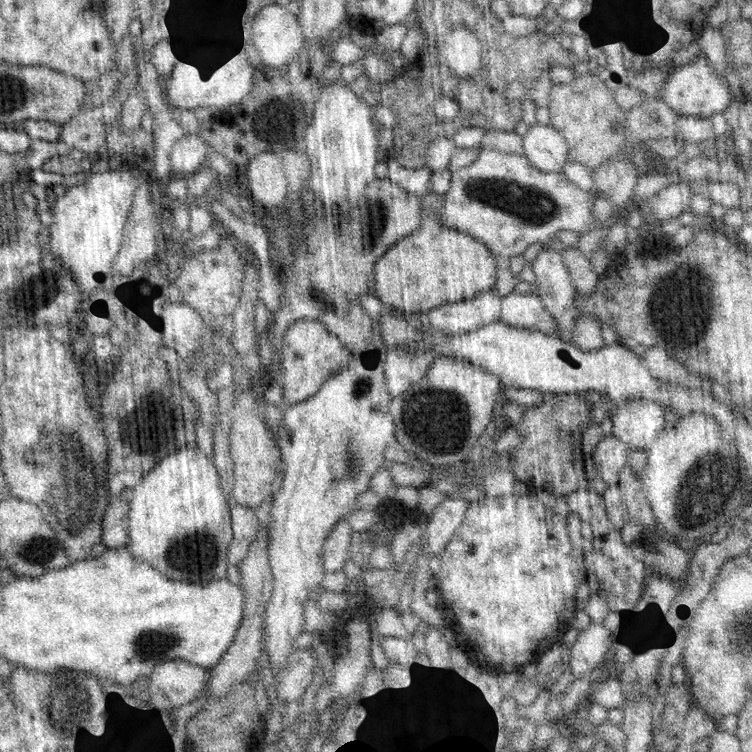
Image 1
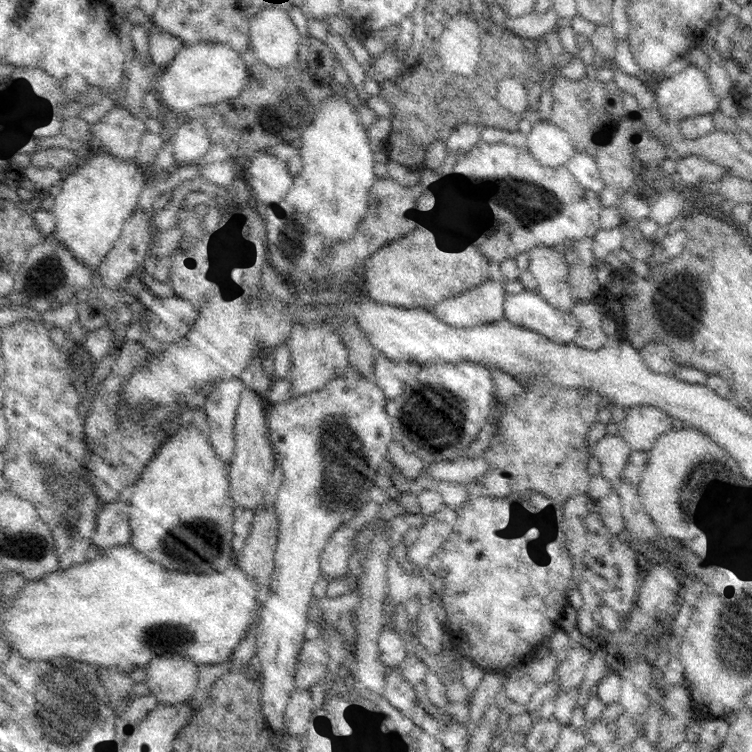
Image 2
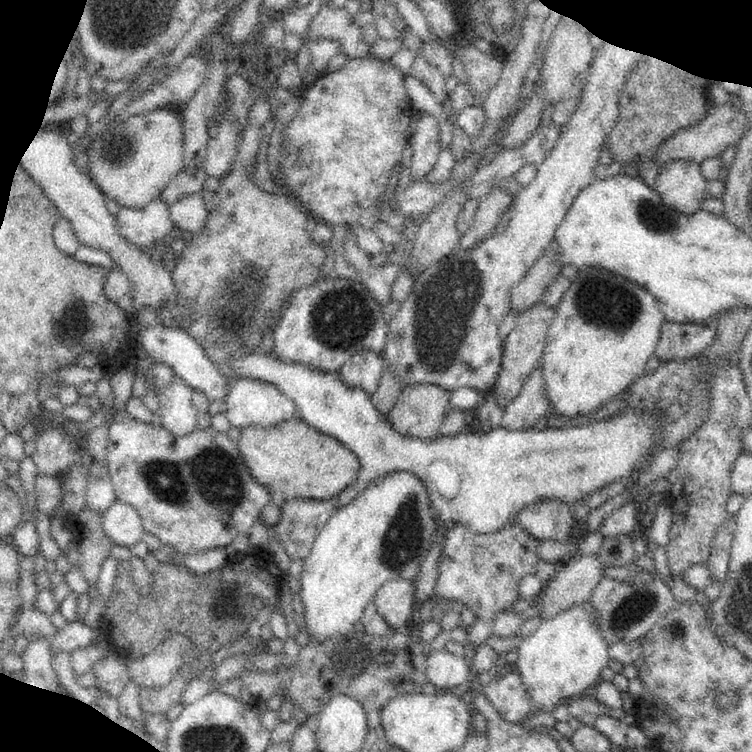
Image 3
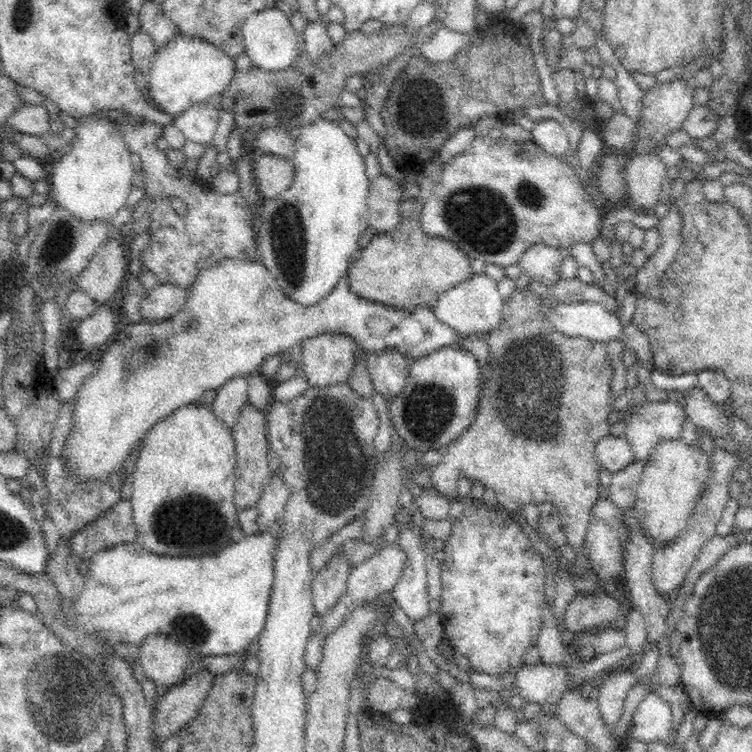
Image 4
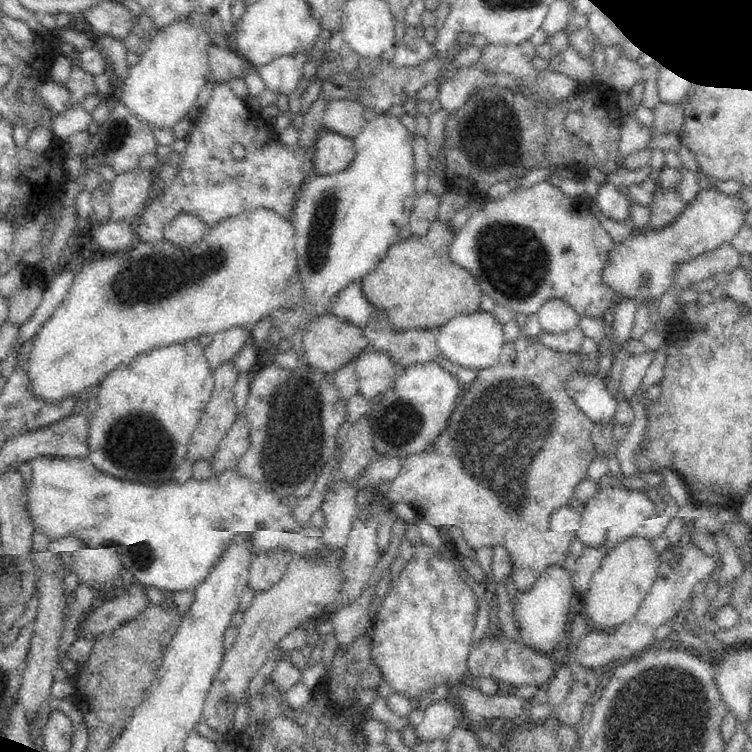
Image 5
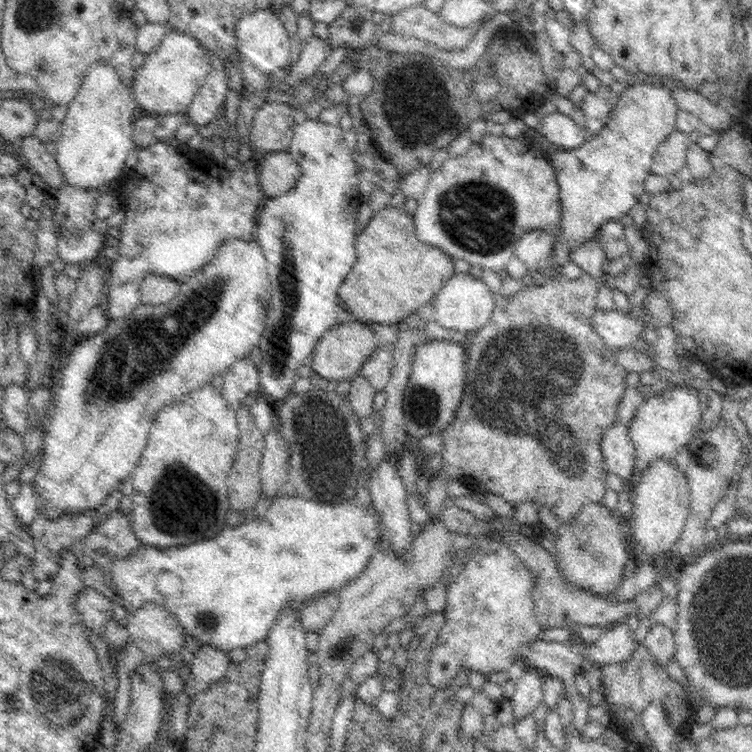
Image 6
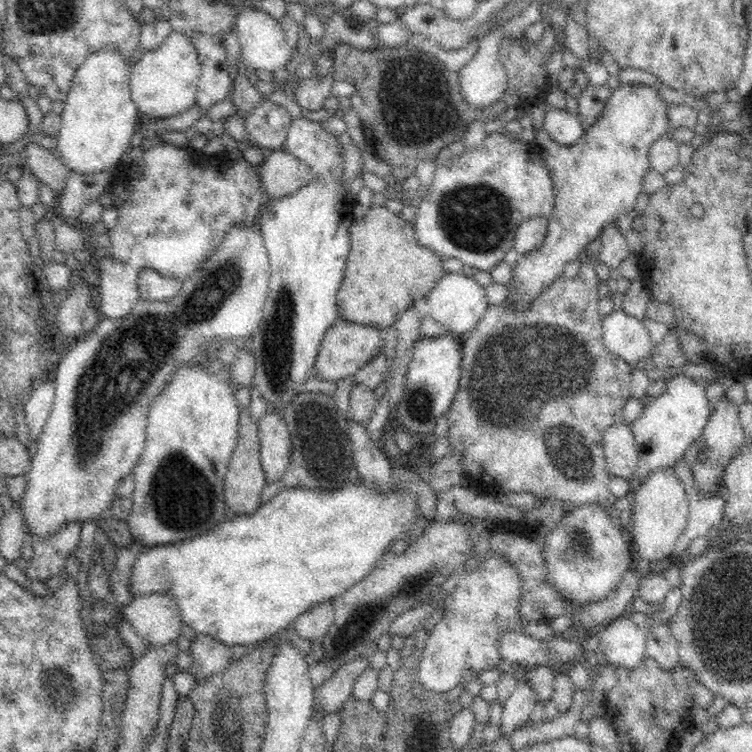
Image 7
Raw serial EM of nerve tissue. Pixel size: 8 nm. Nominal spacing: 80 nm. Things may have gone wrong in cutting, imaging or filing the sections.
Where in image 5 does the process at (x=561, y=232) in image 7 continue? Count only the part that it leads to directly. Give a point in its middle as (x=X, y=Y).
(x=642, y=268)

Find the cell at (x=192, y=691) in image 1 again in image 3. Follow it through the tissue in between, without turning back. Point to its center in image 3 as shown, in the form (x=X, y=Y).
(x=682, y=185)

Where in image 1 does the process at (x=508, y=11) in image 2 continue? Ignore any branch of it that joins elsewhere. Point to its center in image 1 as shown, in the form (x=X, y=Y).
(x=531, y=2)

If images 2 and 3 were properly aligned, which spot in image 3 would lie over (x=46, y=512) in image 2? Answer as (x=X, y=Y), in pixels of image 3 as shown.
(x=733, y=379)

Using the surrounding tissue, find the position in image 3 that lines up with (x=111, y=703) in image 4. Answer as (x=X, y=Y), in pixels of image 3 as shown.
(x=747, y=178)

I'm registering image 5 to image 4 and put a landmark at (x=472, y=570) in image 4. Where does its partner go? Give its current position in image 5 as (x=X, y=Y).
(x=417, y=590)

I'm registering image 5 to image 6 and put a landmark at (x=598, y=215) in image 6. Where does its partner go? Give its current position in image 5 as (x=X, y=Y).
(x=625, y=296)

